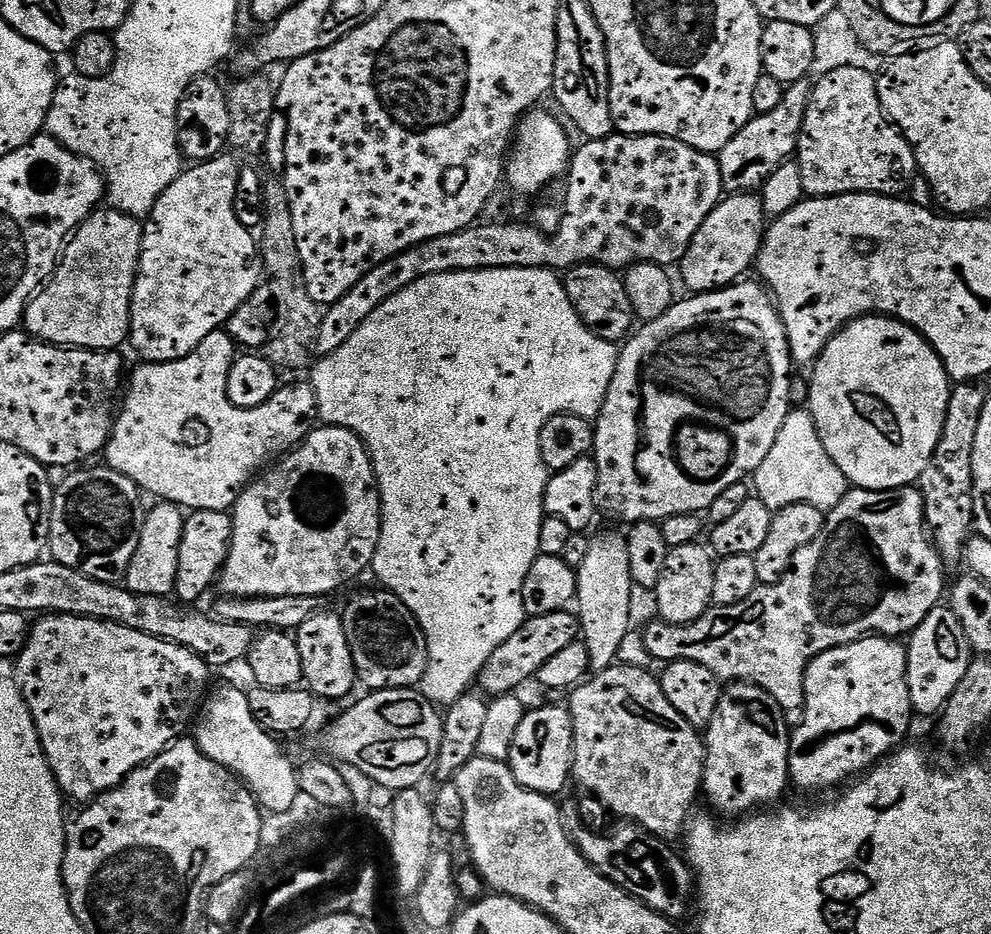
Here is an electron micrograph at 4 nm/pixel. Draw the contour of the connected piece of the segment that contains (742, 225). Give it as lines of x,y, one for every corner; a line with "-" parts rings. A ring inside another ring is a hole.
752,192
728,194
721,199
718,206
698,226
698,234
692,236
686,254
680,260
678,271
684,284
692,294
717,292
737,283
748,267
757,263
760,245
764,242
766,217
763,202
759,195

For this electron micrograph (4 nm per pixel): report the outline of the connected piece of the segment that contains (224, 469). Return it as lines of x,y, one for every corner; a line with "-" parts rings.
221,330
202,338
200,345
186,354
186,358
161,364
141,363
142,366
133,374
132,381
129,384
127,381
128,397
124,400
124,409
121,412
119,409
112,425
112,433
108,435
107,467
130,478
141,493
148,495
149,492
156,496
152,498
160,502
178,504
192,512
228,512
235,508
236,499
269,463
267,460
276,451
284,454
295,448
312,431
318,416
316,395
308,382
278,387
273,396
256,409
240,409
234,405
227,397
227,375
230,374
237,352
236,341
227,331

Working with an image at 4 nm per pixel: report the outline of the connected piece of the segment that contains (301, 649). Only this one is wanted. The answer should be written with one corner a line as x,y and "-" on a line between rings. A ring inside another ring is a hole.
318,611
306,618
306,622
302,622
294,635
298,642
298,654
302,654
303,683
307,691
311,692
313,697
320,699
321,696
324,700
340,700
343,696
350,695
352,687
357,687
358,681
356,663
350,650
350,642
346,638
341,613

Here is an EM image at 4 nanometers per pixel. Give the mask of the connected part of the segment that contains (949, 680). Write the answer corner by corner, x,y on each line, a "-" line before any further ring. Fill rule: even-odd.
937,606
907,637
906,647
906,682
913,713
935,717
944,711
950,694
958,690
958,682
962,682
973,662
974,653
966,638
966,630
962,630
962,622
958,622
951,607

